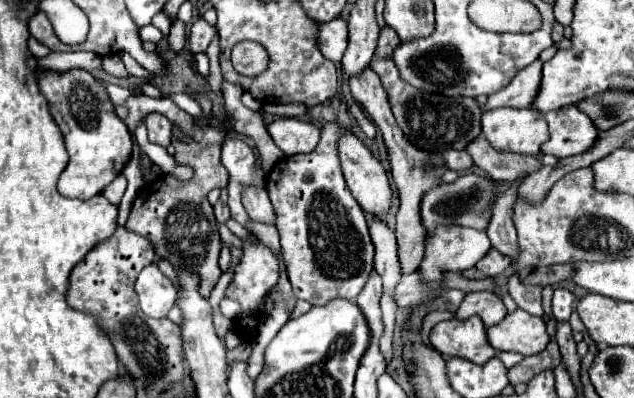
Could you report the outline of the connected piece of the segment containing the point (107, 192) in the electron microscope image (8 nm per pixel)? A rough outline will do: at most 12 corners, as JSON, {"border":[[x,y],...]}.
{"border":[[125,176],[117,178],[103,190],[109,202],[119,204],[127,188]]}

